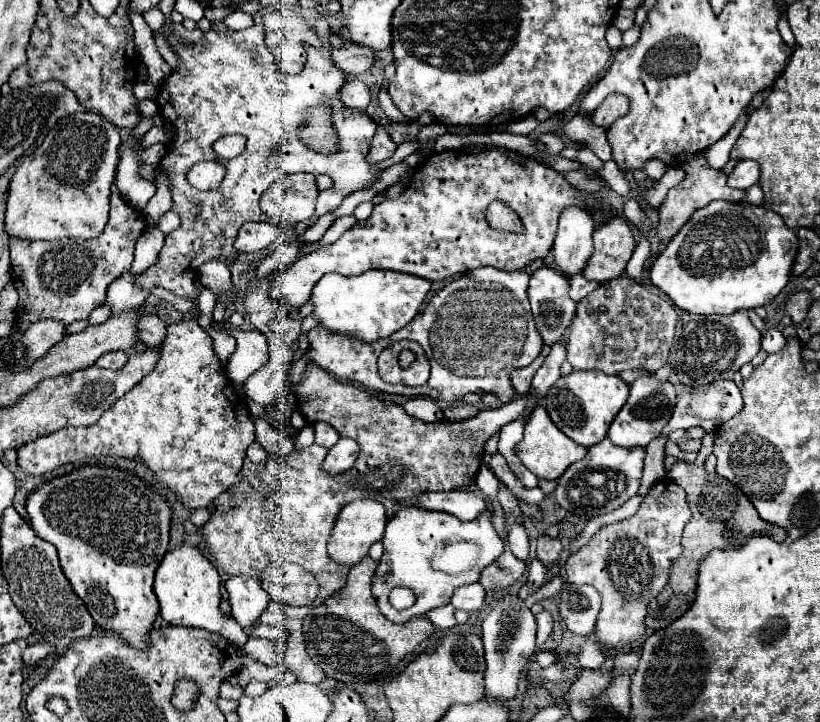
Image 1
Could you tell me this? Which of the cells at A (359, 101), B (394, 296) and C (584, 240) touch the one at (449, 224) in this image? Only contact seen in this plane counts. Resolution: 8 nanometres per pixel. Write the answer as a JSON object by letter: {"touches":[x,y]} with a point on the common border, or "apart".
{"A":"apart","B":{"touches":[365,272]},"C":{"touches":[559,218]}}

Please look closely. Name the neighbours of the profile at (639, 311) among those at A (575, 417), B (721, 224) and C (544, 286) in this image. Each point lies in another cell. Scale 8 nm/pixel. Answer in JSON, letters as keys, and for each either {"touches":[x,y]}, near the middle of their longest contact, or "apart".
{"A":{"touches":[597,370]},"B":{"touches":[671,302]},"C":{"touches":[571,321]}}

